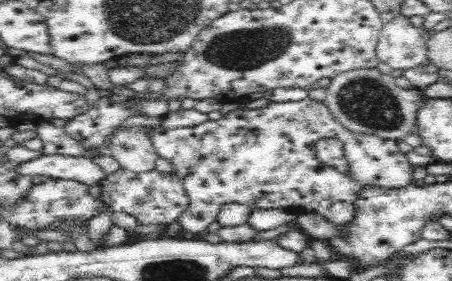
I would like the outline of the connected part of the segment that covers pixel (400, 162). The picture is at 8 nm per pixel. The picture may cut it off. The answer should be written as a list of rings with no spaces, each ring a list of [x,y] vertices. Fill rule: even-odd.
[[[308,97],[298,101],[269,102],[258,109],[239,107],[189,127],[167,129],[156,125],[148,132],[159,157],[172,165],[173,172],[183,182],[189,203],[177,215],[176,221],[187,233],[205,232],[213,221],[218,220],[221,206],[226,203],[245,204],[252,210],[264,207],[292,212],[315,211],[333,225],[345,226],[356,218],[356,199],[367,186],[392,190],[415,183],[413,166],[399,149],[398,140],[349,131],[336,121],[325,102]],[[329,138],[337,138],[341,142],[347,173],[341,173],[317,159],[315,144],[320,139]]]

